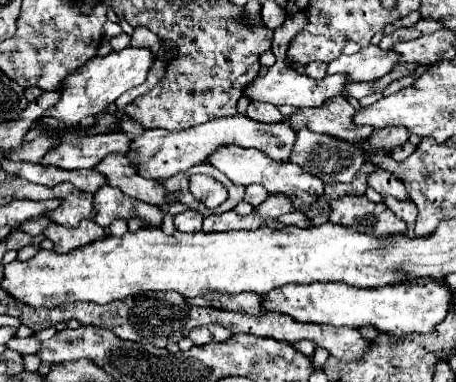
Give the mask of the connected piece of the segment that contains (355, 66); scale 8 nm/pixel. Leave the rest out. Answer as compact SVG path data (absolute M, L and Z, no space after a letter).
M369 45L355 55L339 55L329 63L327 73L347 73L351 81L373 81L387 75L401 55L395 51L383 51L377 45Z

